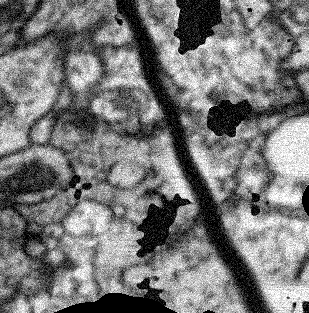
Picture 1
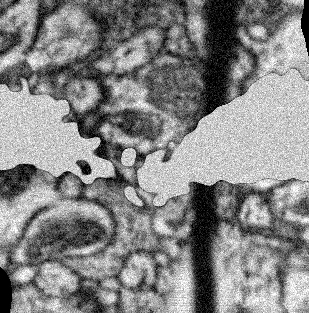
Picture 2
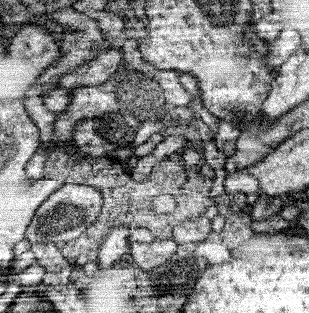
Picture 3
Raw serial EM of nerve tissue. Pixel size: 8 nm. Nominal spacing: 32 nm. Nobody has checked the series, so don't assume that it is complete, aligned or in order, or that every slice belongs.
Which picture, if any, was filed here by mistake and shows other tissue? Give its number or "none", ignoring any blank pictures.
none

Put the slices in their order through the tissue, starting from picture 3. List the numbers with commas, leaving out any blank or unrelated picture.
3, 2, 1

